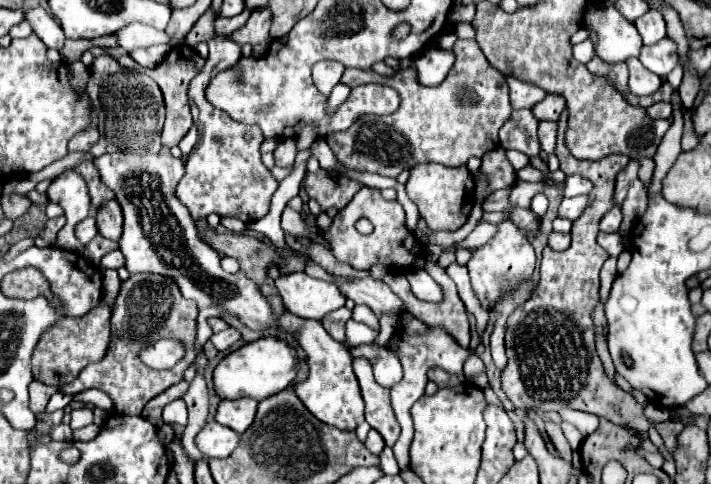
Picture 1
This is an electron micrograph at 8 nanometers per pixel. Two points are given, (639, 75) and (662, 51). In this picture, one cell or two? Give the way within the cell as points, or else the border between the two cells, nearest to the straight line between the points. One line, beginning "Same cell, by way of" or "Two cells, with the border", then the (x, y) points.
Two cells, with the border (638, 58), (646, 69), (649, 69), (663, 80)

